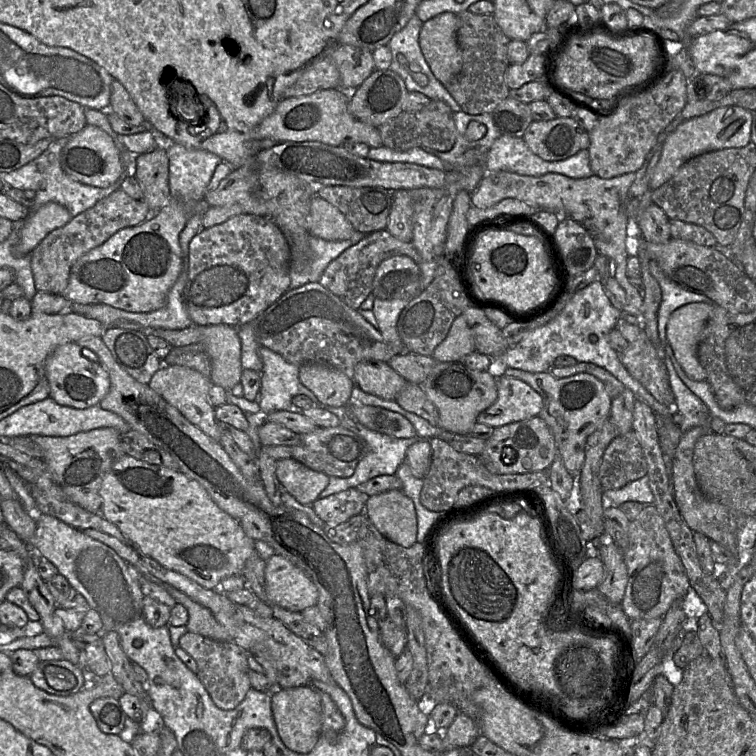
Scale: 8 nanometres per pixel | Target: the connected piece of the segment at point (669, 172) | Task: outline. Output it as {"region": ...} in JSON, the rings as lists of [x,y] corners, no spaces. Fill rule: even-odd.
{"region":[[[723,106],[707,114],[692,118],[680,124],[662,145],[660,158],[654,168],[649,188],[656,190],[691,158],[727,148],[742,148],[751,142],[753,113],[741,106]]]}

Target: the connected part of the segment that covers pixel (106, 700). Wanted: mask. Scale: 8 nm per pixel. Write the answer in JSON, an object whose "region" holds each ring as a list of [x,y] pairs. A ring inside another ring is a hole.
{"region":[[[113,697],[96,698],[90,704],[90,711],[102,732],[118,735],[124,731],[127,716],[118,699]]]}

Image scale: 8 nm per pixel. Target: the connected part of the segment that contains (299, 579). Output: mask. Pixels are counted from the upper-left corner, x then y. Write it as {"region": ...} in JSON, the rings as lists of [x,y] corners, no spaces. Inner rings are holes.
{"region":[[[278,554],[266,561],[265,592],[270,604],[295,612],[302,612],[318,601],[318,590],[312,580]]]}

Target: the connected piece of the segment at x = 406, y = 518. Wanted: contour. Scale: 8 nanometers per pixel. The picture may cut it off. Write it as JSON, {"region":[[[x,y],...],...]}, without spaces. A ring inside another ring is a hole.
{"region":[[[402,489],[369,496],[366,515],[377,530],[391,542],[403,547],[410,547],[417,542],[415,506]]]}

